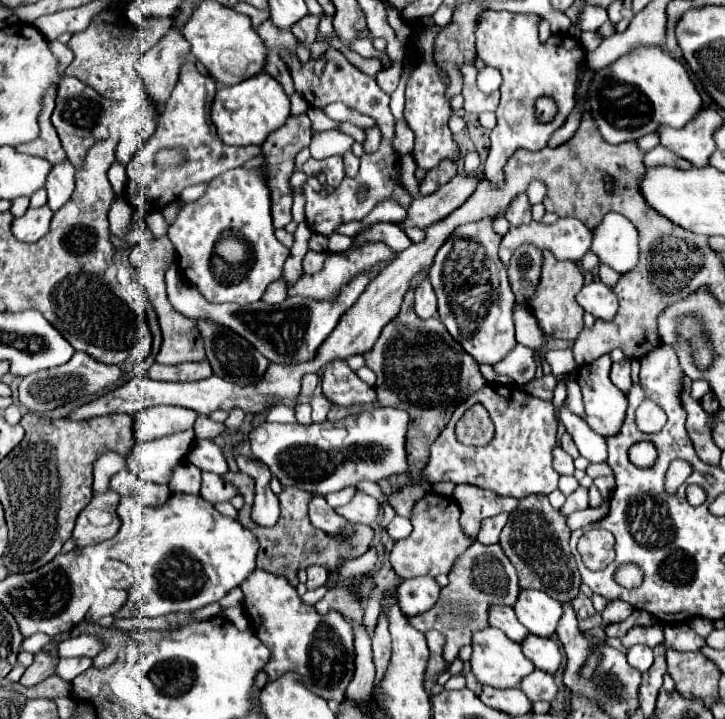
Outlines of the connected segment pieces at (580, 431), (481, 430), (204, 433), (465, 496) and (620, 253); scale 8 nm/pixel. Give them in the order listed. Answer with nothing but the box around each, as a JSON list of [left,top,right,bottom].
[[558,401,608,463],[456,405,494,445],[194,415,226,439],[453,484,518,539],[592,213,640,273]]

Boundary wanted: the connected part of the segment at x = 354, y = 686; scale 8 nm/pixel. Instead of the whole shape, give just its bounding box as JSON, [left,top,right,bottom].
[346,623,376,701]

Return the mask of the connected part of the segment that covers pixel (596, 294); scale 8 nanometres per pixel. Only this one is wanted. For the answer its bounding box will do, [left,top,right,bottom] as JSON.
[576,281,618,321]

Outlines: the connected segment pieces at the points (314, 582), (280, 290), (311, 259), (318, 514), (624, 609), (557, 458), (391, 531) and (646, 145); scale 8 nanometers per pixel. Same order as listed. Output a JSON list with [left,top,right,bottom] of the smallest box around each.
[[306,565,328,589],[262,281,286,303],[302,251,328,273],[308,495,350,537],[602,601,632,623],[552,445,574,475],[388,515,410,541],[636,133,658,153]]

